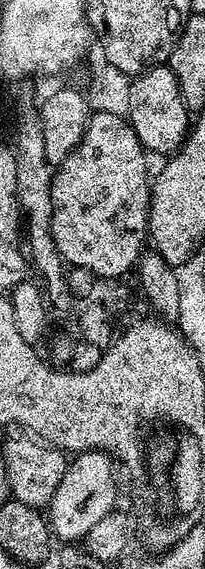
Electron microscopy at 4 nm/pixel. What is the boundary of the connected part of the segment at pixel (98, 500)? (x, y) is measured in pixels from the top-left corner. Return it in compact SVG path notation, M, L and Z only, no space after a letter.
M101 451L79 453L71 461L70 469L61 478L48 507L48 521L57 539L85 539L92 527L115 509L115 502L118 501L115 469L111 455Z

